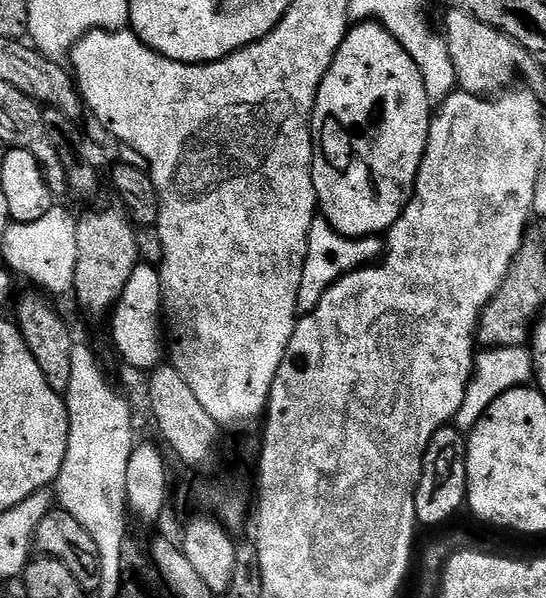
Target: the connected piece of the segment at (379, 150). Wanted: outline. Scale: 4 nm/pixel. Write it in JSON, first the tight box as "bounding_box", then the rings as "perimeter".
{"bounding_box":[312,22,434,238],"perimeter":[[[360,22],[349,27],[326,78],[320,83],[320,89],[316,95],[316,105],[312,111],[312,177],[314,178],[316,203],[319,215],[327,220],[328,225],[338,234],[349,238],[379,237],[381,234],[387,233],[388,229],[392,228],[394,222],[398,222],[398,218],[404,213],[404,205],[408,203],[410,193],[416,187],[416,175],[422,166],[422,158],[428,145],[428,135],[434,115],[434,104],[428,101],[428,96],[430,96],[430,90],[426,86],[426,82],[422,82],[422,74],[418,70],[414,58],[410,58],[410,54],[406,54],[404,47],[381,24]]]}

